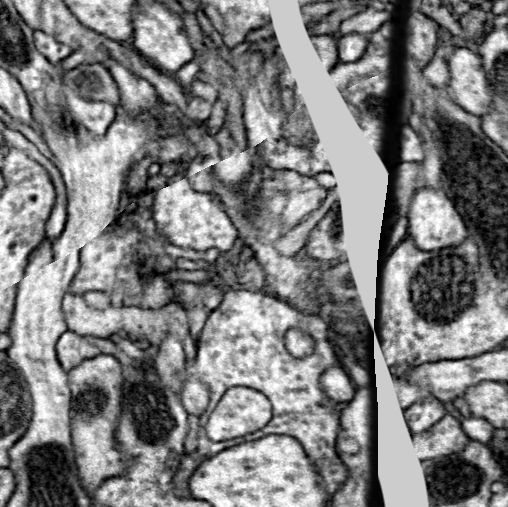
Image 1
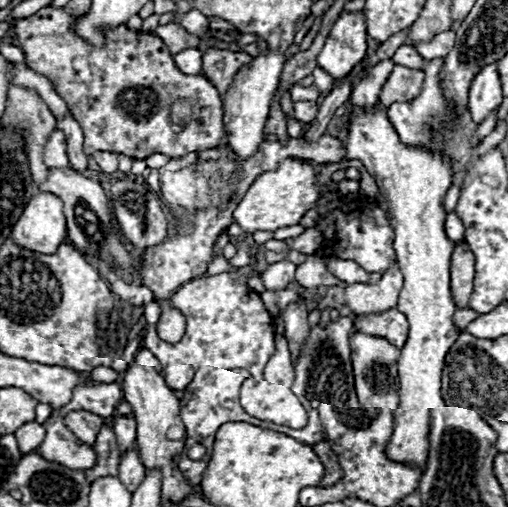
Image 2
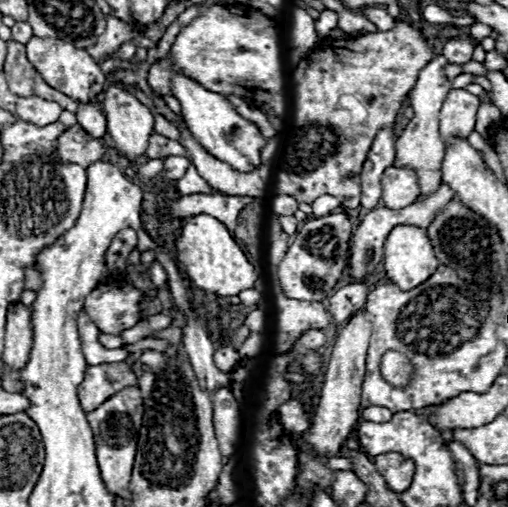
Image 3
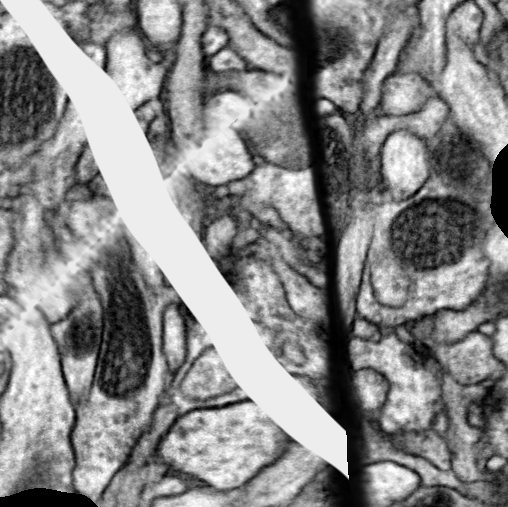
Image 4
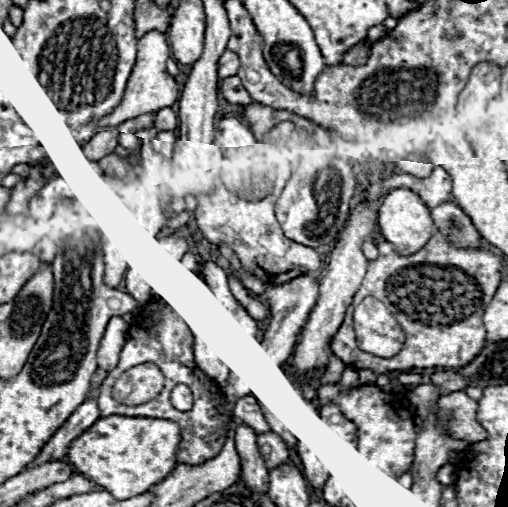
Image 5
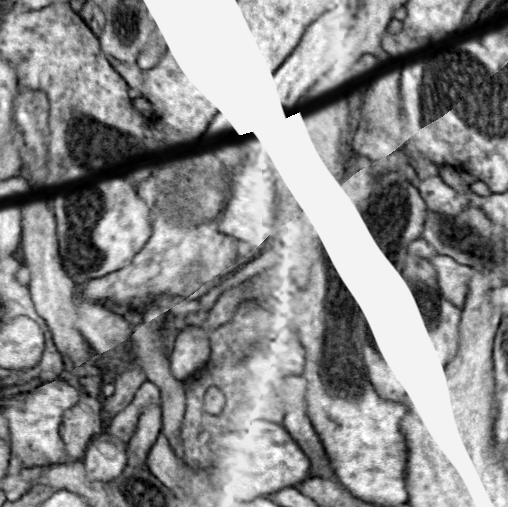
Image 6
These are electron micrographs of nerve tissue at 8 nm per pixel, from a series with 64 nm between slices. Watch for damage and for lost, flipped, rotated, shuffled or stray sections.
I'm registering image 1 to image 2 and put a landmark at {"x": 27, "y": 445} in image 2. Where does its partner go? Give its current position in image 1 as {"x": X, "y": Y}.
{"x": 482, "y": 438}

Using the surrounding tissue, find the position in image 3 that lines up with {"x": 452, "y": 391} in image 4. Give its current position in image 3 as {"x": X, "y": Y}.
{"x": 480, "y": 471}

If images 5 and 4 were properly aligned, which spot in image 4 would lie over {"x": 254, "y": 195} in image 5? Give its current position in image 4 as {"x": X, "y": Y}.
{"x": 304, "y": 162}

